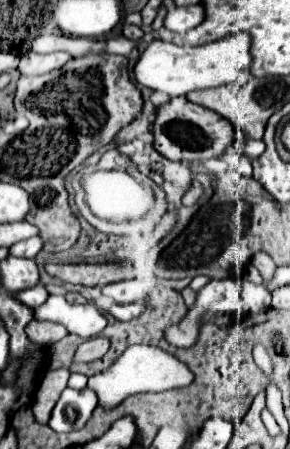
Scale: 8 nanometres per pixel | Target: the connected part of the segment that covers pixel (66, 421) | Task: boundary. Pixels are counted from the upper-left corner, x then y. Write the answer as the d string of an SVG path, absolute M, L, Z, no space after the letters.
M64 388L60 400L56 402L50 414L48 426L54 432L80 430L92 416L96 404L98 404L98 396L90 388L84 388L84 390Z

